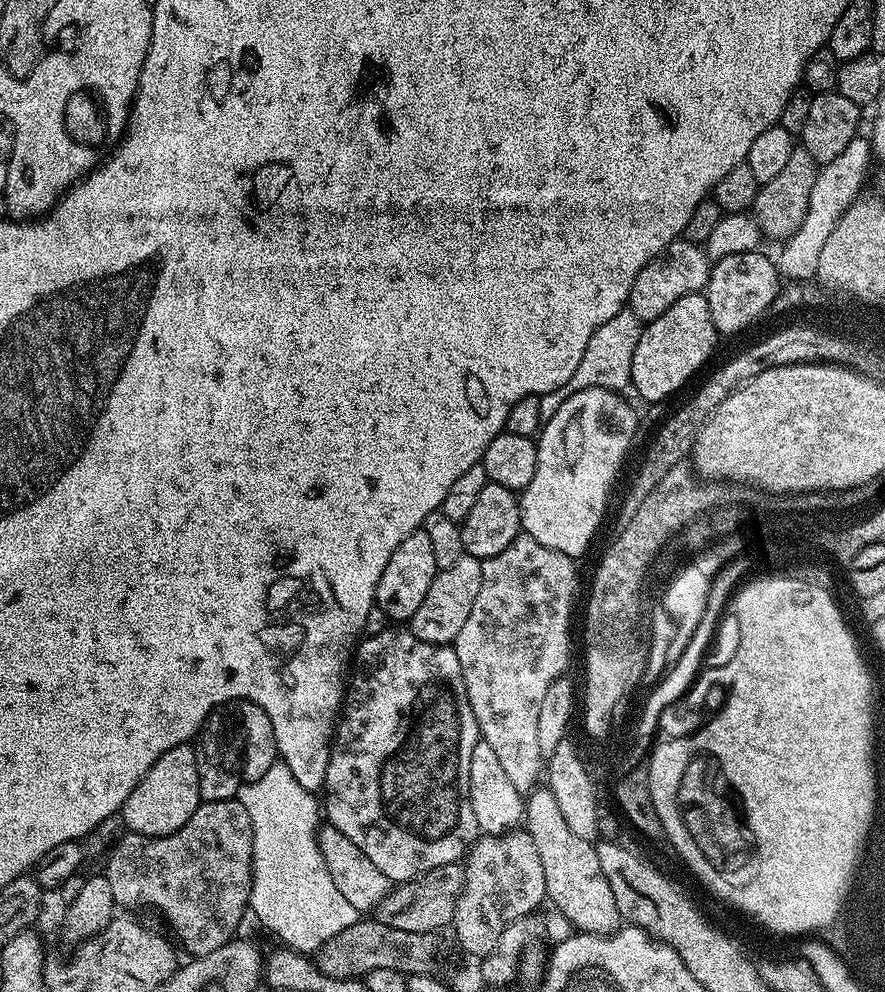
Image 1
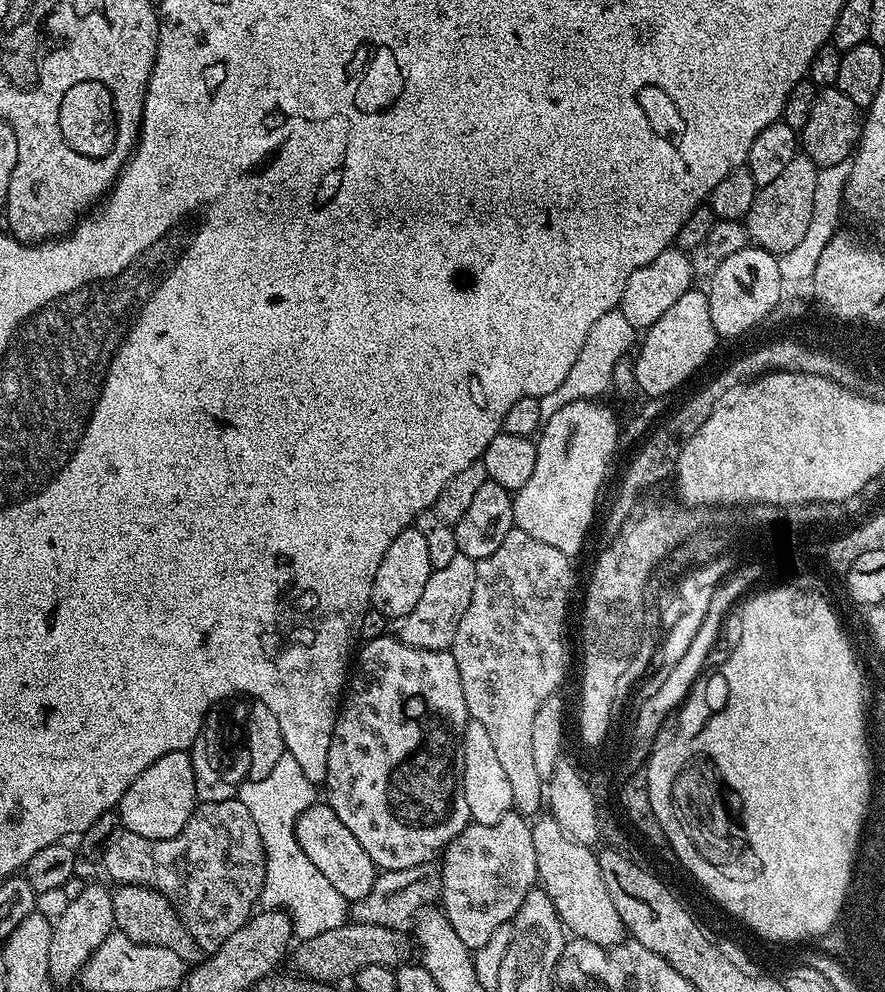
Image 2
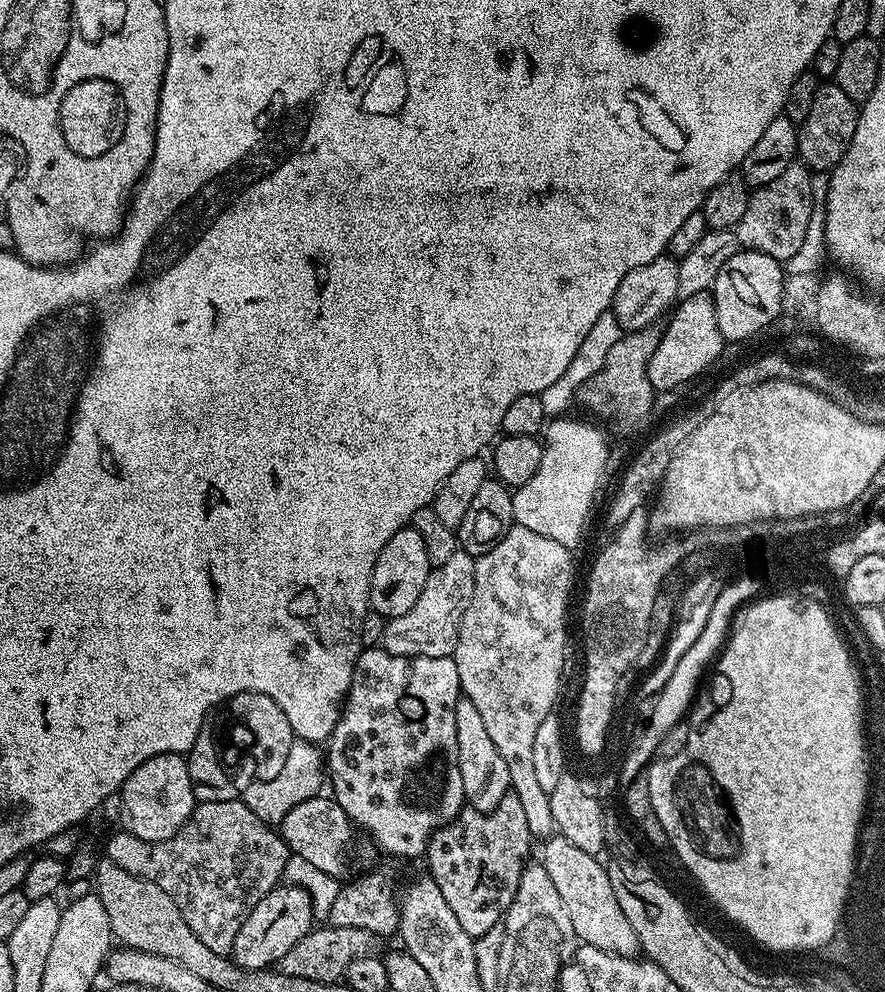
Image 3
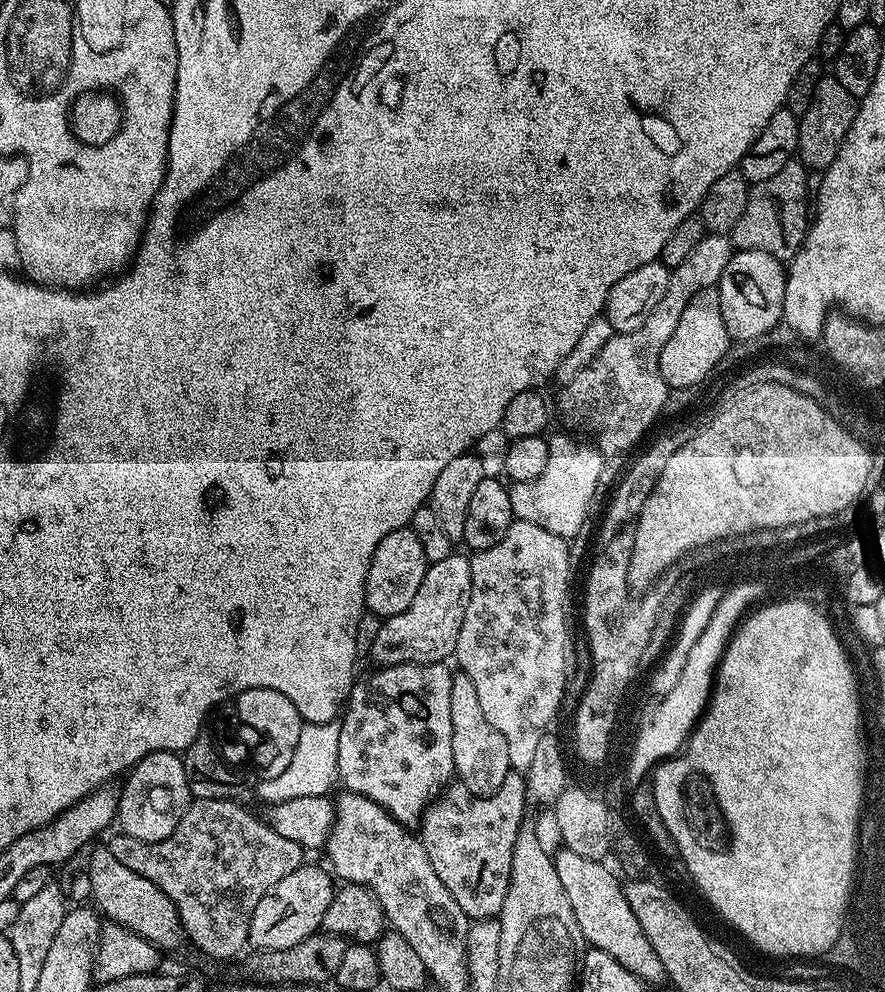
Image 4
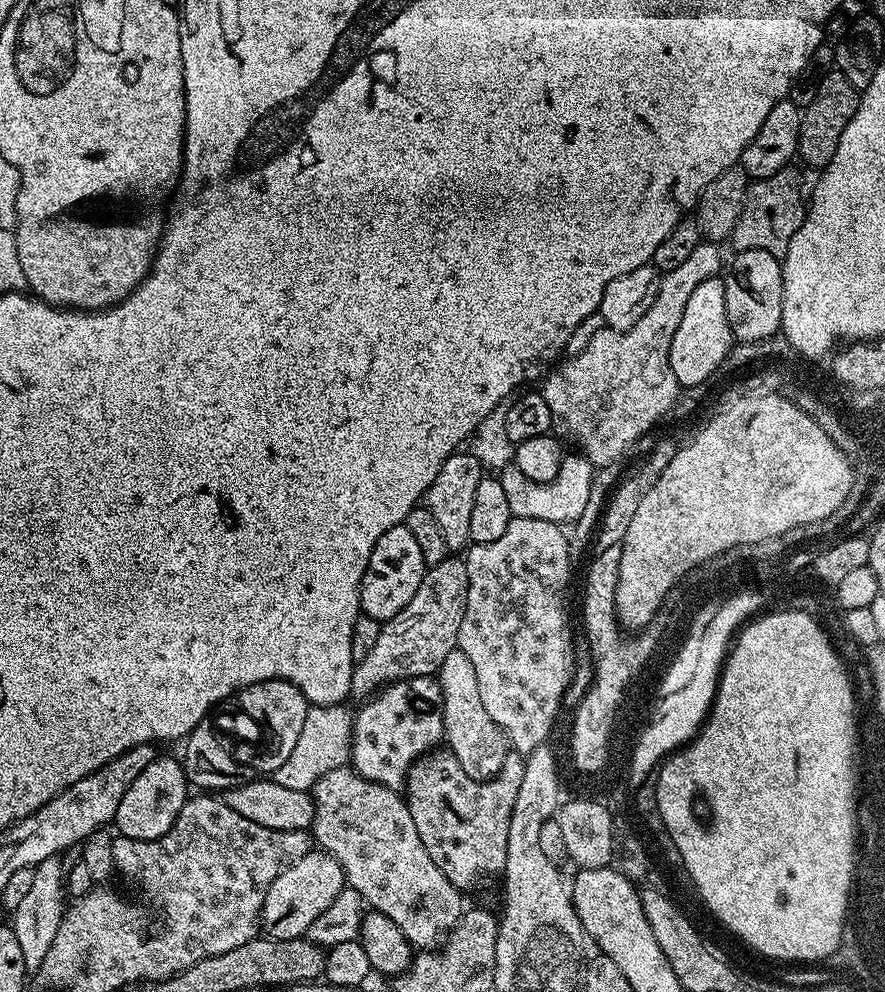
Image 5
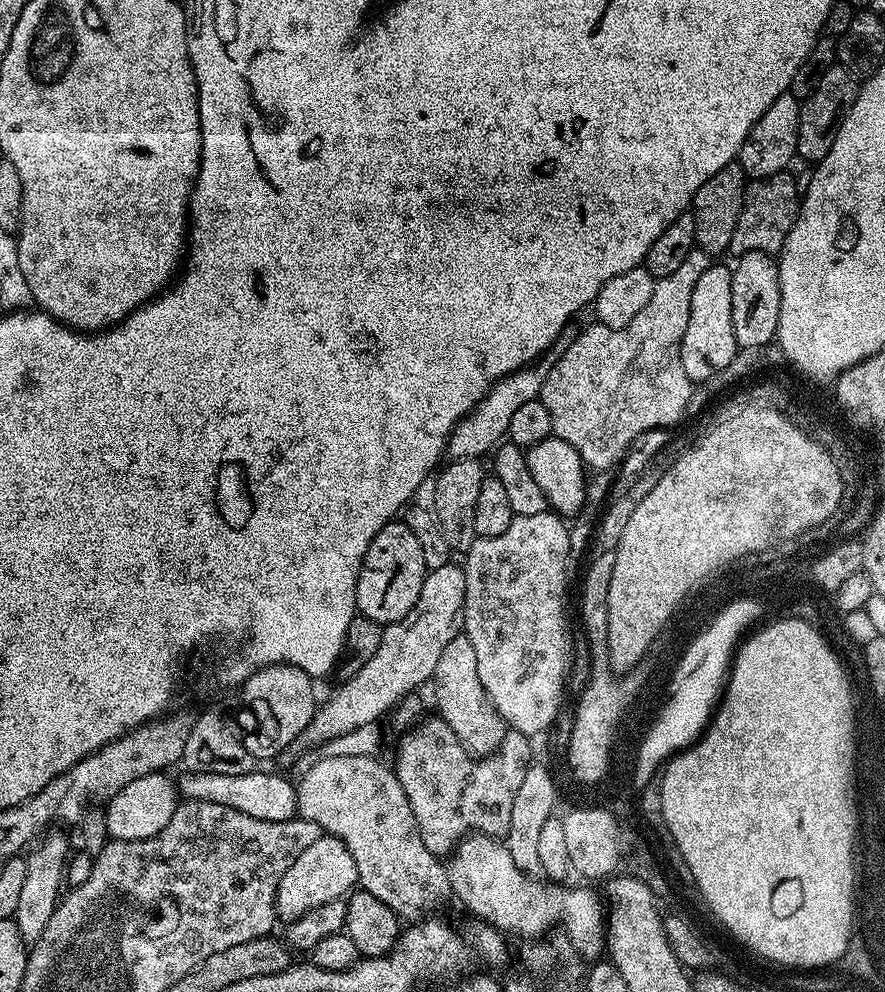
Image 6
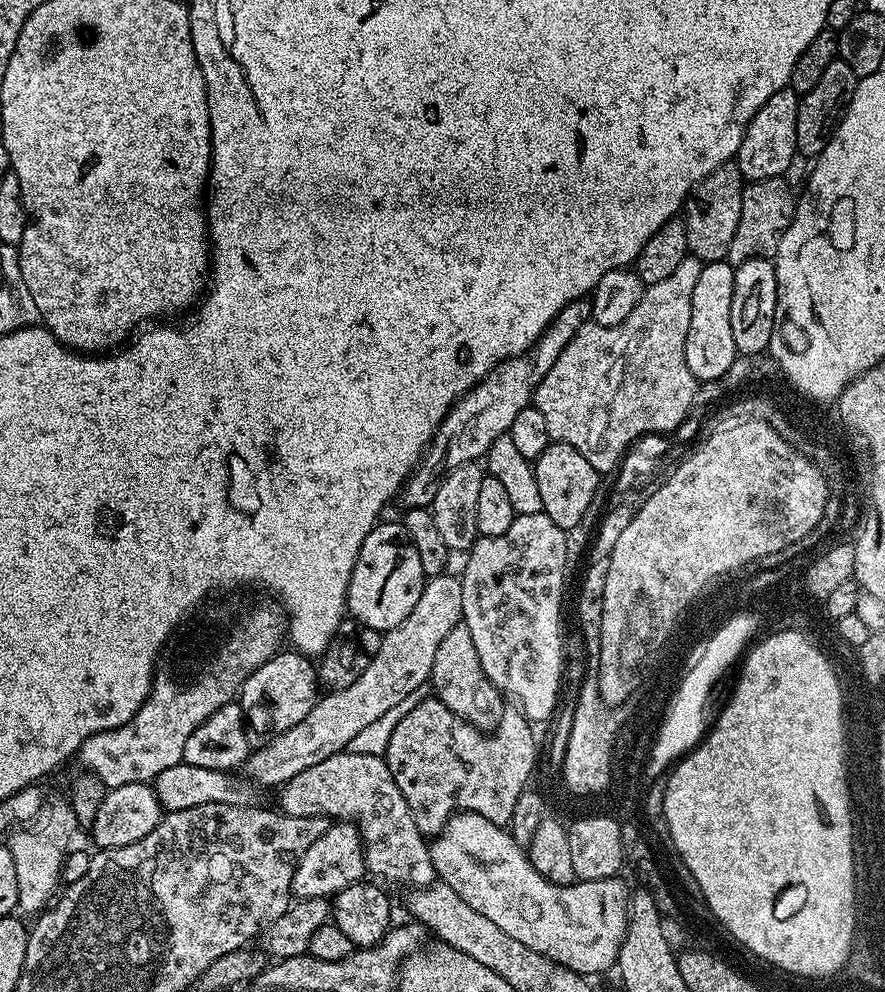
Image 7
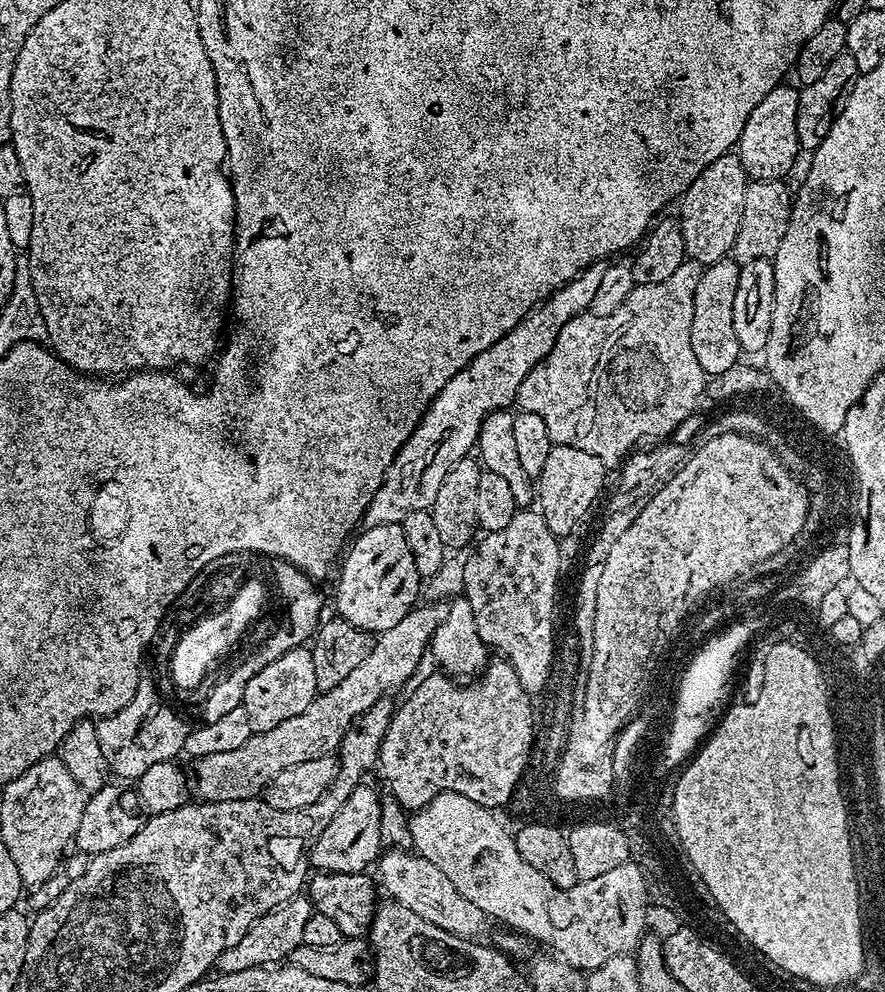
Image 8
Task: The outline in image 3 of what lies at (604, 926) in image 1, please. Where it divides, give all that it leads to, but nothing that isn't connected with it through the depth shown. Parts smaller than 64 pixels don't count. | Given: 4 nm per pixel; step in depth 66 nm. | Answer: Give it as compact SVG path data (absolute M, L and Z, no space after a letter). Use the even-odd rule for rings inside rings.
M553 834L543 841L542 863L546 874L550 874L558 895L570 913L570 923L580 944L589 944L598 950L606 950L619 956L636 956L640 952L638 934L630 926L618 898L614 898L614 886L610 886L605 865L595 855L574 846L564 836Z

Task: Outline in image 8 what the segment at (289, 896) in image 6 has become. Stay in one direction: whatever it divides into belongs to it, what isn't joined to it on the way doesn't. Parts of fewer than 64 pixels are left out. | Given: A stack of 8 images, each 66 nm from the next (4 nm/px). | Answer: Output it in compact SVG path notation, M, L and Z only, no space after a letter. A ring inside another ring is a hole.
M359 784L342 802L338 814L322 830L318 842L314 842L310 864L316 872L337 872L338 874L354 874L355 872L368 872L379 861L382 855L382 841L380 839L380 802L381 793Z

